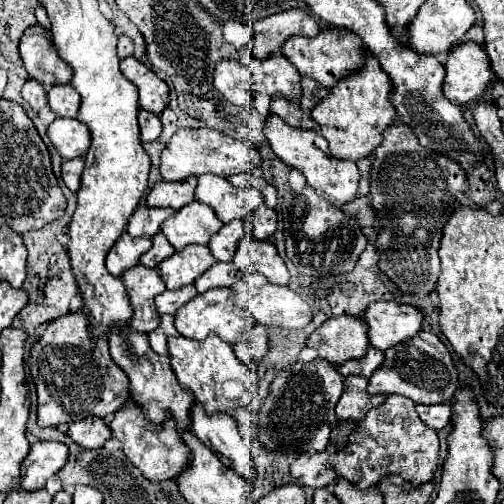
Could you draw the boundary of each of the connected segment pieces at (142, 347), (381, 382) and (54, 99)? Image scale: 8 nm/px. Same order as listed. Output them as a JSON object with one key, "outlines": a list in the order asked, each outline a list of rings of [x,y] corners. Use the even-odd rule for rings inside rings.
{"outlines":[[[[124,328],[124,332],[112,330],[110,338],[108,338],[108,344],[110,344],[112,360],[124,370],[124,374],[130,380],[130,398],[132,398],[132,402],[138,404],[144,410],[148,422],[152,422],[154,426],[160,428],[168,418],[174,418],[178,432],[180,434],[188,432],[190,422],[192,422],[190,420],[190,410],[194,406],[194,398],[192,398],[190,392],[182,390],[182,386],[178,384],[178,380],[174,376],[174,370],[170,366],[170,356],[154,354],[154,350],[148,344],[148,336],[140,334],[140,332],[132,332],[128,328]],[[128,346],[136,354],[136,362],[128,356],[128,352],[126,352]]],[[[420,330],[414,338],[408,342],[396,344],[384,352],[384,362],[376,374],[368,380],[368,394],[400,394],[416,402],[416,412],[420,414],[420,420],[434,430],[442,430],[450,424],[452,414],[452,396],[458,388],[458,372],[452,364],[452,356],[444,342],[426,330]],[[420,404],[432,404],[432,406],[420,406]]],[[[58,84],[48,90],[48,106],[56,116],[76,118],[80,108],[80,94],[72,88],[72,84]]]]}

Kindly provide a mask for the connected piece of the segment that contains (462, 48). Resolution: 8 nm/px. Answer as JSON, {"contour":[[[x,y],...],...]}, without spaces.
{"contour":[[[476,42],[456,44],[444,62],[446,78],[442,92],[450,102],[466,104],[484,94],[490,80],[496,78],[488,64],[488,56]]]}

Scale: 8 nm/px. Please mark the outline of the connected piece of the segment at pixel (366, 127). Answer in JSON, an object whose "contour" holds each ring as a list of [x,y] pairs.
{"contour":[[[368,52],[366,66],[358,74],[342,78],[338,86],[312,110],[312,120],[320,124],[322,136],[328,140],[328,150],[338,160],[362,160],[372,154],[372,150],[382,142],[382,132],[394,122],[396,110],[390,102],[392,82],[390,76],[380,70],[378,60]]]}

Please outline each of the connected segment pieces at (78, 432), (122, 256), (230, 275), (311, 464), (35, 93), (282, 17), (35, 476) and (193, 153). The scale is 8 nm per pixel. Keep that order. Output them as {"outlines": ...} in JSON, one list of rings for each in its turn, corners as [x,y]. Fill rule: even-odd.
{"outlines":[[[[84,418],[84,420],[78,420],[78,422],[72,422],[70,424],[68,436],[78,446],[82,446],[86,450],[98,450],[112,436],[112,432],[104,424],[102,418]]],[[[122,234],[120,242],[112,246],[112,250],[106,256],[106,268],[112,276],[122,276],[122,272],[134,268],[144,252],[152,246],[152,238],[140,236],[132,238],[130,234]]],[[[216,262],[212,270],[208,270],[208,274],[202,274],[200,278],[196,278],[194,286],[198,292],[206,292],[210,288],[234,286],[240,280],[242,280],[242,274],[234,262]]],[[[328,450],[322,454],[300,454],[298,460],[290,466],[290,474],[302,484],[310,488],[326,488],[334,484],[334,472],[326,468]]],[[[26,80],[24,88],[22,88],[22,98],[30,104],[34,114],[38,114],[40,108],[46,106],[46,90],[36,80]]],[[[292,8],[274,16],[268,16],[252,26],[254,42],[252,42],[252,56],[264,62],[272,54],[280,54],[282,44],[290,36],[306,36],[312,38],[320,32],[320,26],[314,16],[300,8]]],[[[36,442],[22,462],[22,490],[40,490],[46,480],[60,472],[68,458],[68,446],[60,442]]],[[[190,128],[190,130],[178,130],[172,136],[170,144],[162,152],[160,172],[162,172],[162,178],[170,180],[170,182],[184,180],[188,176],[200,176],[200,174],[206,174],[206,172],[228,178],[232,174],[252,172],[260,164],[262,164],[262,158],[258,154],[258,150],[254,148],[254,144],[234,140],[234,138],[230,138],[222,132],[216,132],[216,130],[208,130],[208,128],[192,130]]]]}

